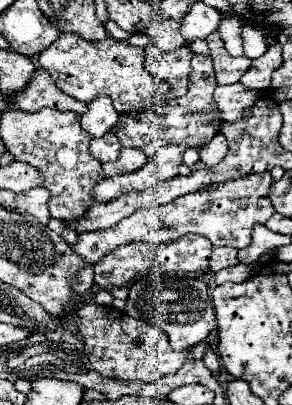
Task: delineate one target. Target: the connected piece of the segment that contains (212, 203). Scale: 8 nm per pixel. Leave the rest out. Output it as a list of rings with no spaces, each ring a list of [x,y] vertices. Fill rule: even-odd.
[[[253,174],[253,176],[241,176],[241,180],[225,180],[225,184],[209,184],[209,188],[199,188],[197,192],[179,196],[169,204],[137,210],[113,228],[79,234],[79,242],[73,246],[73,250],[79,252],[89,262],[89,266],[83,272],[79,272],[75,290],[87,292],[93,284],[93,262],[97,262],[109,250],[129,242],[147,240],[153,244],[161,244],[193,232],[209,238],[213,246],[233,246],[237,250],[247,248],[253,242],[251,238],[253,226],[265,224],[273,214],[273,204],[269,200],[271,182],[273,182],[271,174]]]

